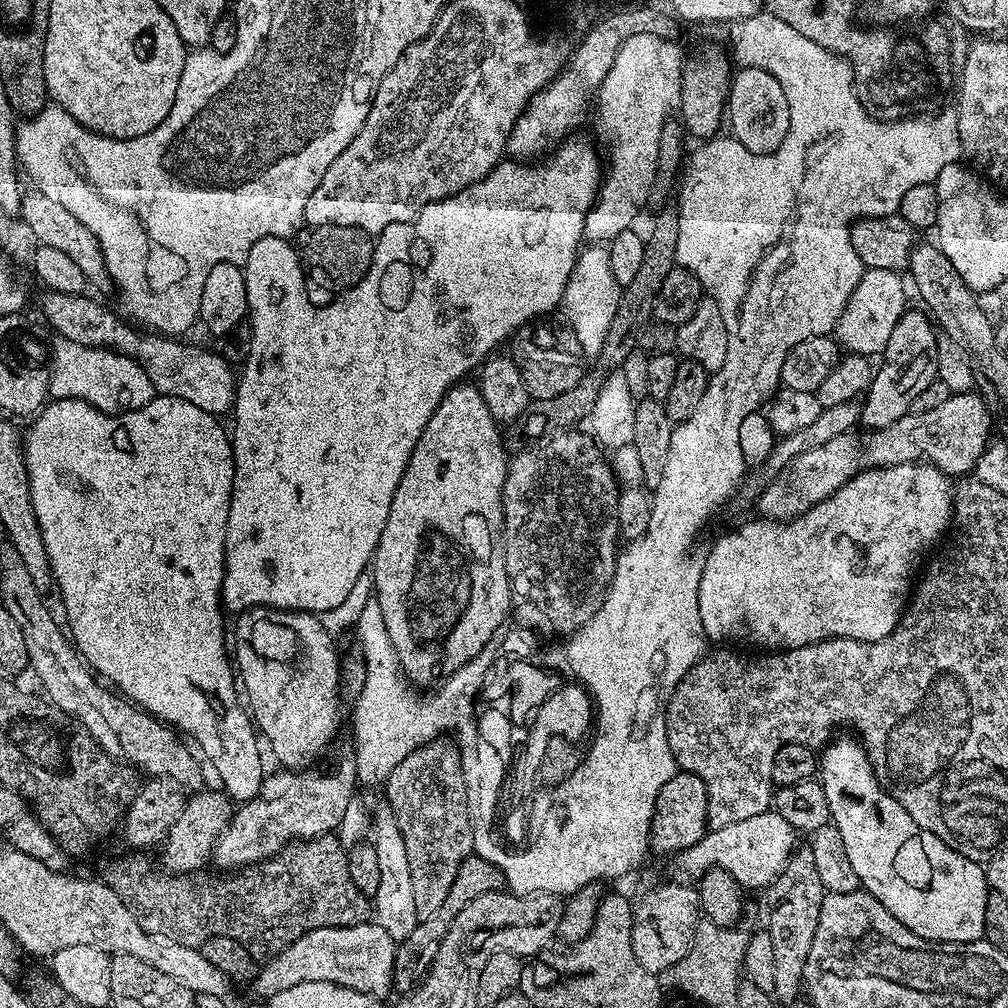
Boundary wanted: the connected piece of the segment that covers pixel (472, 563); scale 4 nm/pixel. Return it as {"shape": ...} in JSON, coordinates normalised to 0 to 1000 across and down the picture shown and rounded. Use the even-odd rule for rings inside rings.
{"shape":[[[453,379],[441,391],[435,407],[423,419],[423,427],[415,435],[411,446],[407,450],[407,458],[399,470],[399,478],[395,478],[395,486],[391,486],[391,498],[387,498],[387,510],[383,514],[383,522],[379,522],[379,530],[375,534],[373,549],[369,552],[367,566],[371,580],[371,594],[379,601],[379,613],[383,617],[383,629],[387,629],[387,637],[393,646],[397,665],[410,680],[425,679],[428,675],[436,676],[466,657],[486,637],[486,633],[501,622],[500,614],[508,603],[508,582],[504,579],[504,570],[500,561],[500,541],[498,525],[500,507],[498,506],[498,490],[504,469],[505,449],[502,447],[502,437],[496,434],[497,422],[486,411],[482,399],[478,399],[475,384],[468,379]]]}

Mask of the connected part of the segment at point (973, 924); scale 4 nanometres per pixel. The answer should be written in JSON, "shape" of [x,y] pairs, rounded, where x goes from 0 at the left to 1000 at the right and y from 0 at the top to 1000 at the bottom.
{"shape":[[[852,733],[828,734],[816,743],[817,750],[815,746],[813,751],[812,773],[819,784],[819,796],[823,796],[824,816],[828,817],[831,827],[835,827],[839,848],[847,859],[847,867],[851,867],[853,881],[871,891],[871,895],[875,895],[875,899],[879,899],[879,903],[883,903],[895,919],[916,933],[961,937],[964,933],[973,932],[976,928],[978,891],[982,884],[977,862],[969,854],[938,839],[935,831],[911,819],[903,808],[899,808],[899,804],[873,778],[858,739]]]}

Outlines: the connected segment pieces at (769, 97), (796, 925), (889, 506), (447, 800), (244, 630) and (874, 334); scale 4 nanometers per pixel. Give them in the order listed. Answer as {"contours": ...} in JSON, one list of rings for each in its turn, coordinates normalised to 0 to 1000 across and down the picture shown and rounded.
{"contours":[[[[734,67],[731,72],[725,76],[720,104],[724,123],[726,119],[725,134],[733,146],[753,155],[770,151],[772,145],[776,145],[776,137],[780,137],[780,129],[784,129],[784,105],[780,93],[776,93],[772,77],[760,73],[760,69]]],[[[791,840],[782,852],[776,867],[760,882],[762,888],[762,917],[760,924],[768,935],[768,982],[767,987],[776,994],[786,993],[796,982],[800,950],[804,950],[804,938],[808,938],[808,927],[812,923],[812,907],[815,907],[818,883],[815,871],[808,860],[805,840]]],[[[892,460],[882,464],[863,464],[839,477],[830,488],[813,496],[793,512],[780,517],[749,514],[735,522],[731,528],[722,528],[697,553],[698,564],[692,581],[692,609],[696,609],[696,625],[703,636],[727,635],[727,640],[747,639],[750,645],[781,645],[811,639],[813,635],[834,631],[855,637],[871,637],[889,624],[907,583],[909,563],[930,543],[931,537],[941,527],[944,519],[946,480],[925,460]]],[[[434,732],[413,742],[391,760],[379,784],[385,789],[384,801],[389,803],[403,837],[412,902],[415,913],[419,914],[438,899],[442,887],[446,887],[446,879],[450,879],[450,871],[454,871],[458,855],[470,845],[455,741]]],[[[247,603],[245,607],[237,608],[233,615],[232,663],[253,721],[260,727],[261,733],[262,730],[266,733],[279,763],[302,764],[313,759],[310,757],[324,744],[337,718],[339,651],[333,648],[330,628],[319,621],[316,610],[286,607],[283,603]]],[[[863,266],[858,269],[847,292],[843,292],[827,330],[828,336],[842,350],[862,355],[868,354],[868,349],[869,352],[876,350],[879,339],[883,339],[883,331],[899,309],[896,277],[894,271],[883,268]]]]}

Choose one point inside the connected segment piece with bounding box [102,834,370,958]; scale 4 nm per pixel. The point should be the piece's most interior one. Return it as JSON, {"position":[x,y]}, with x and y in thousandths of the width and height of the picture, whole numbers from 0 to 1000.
{"position":[305,879]}

